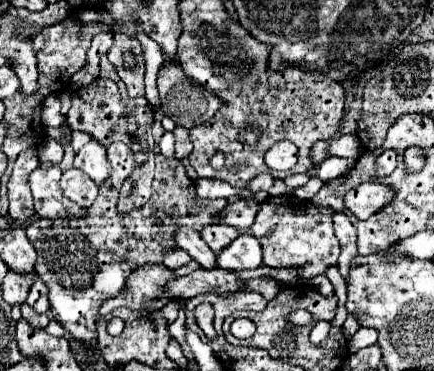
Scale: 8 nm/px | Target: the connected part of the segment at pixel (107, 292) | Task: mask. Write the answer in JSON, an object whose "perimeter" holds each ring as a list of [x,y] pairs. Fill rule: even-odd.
{"perimeter":[[[115,142],[108,146],[107,159],[111,163],[111,175],[99,187],[99,195],[91,207],[85,209],[83,217],[67,217],[67,219],[35,219],[27,227],[27,237],[37,251],[35,275],[49,289],[49,317],[61,323],[73,339],[83,343],[95,343],[95,315],[101,303],[109,297],[121,293],[125,279],[131,271],[147,263],[161,263],[165,249],[173,247],[173,221],[163,211],[163,229],[159,231],[159,255],[155,251],[155,239],[151,239],[151,231],[141,233],[135,231],[131,235],[131,215],[139,215],[139,209],[130,213],[117,211],[117,195],[121,183],[134,169],[134,154],[127,145]]]}

